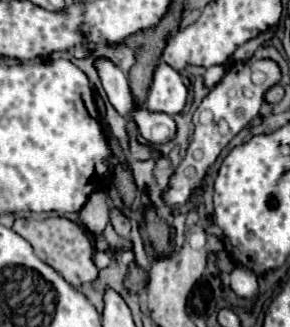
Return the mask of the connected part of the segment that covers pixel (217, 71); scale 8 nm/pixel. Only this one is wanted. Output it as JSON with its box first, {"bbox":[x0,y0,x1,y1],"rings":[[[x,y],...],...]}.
{"bbox":[204,65,226,88],"rings":[[[215,65],[208,68],[204,74],[204,84],[209,88],[213,88],[219,80],[224,76],[226,65]]]}

